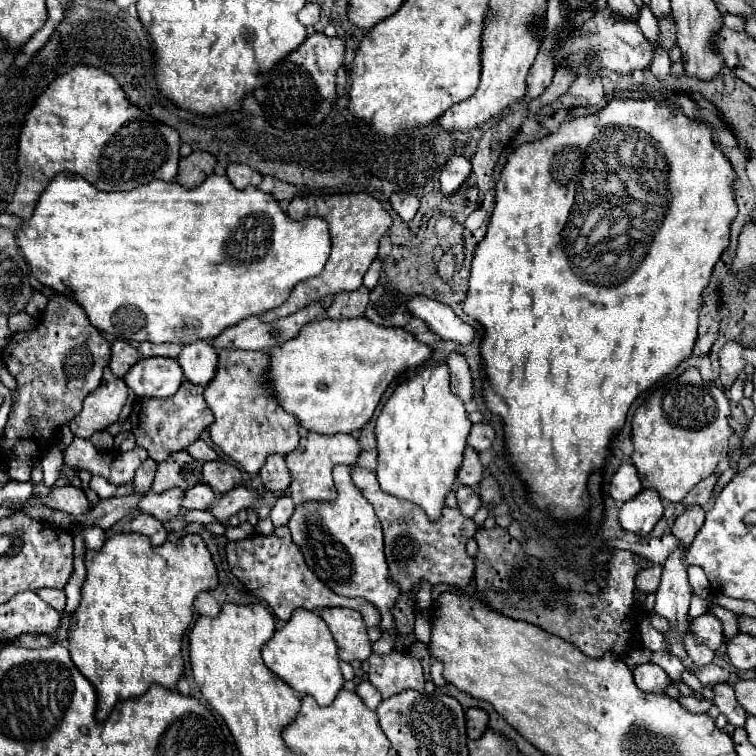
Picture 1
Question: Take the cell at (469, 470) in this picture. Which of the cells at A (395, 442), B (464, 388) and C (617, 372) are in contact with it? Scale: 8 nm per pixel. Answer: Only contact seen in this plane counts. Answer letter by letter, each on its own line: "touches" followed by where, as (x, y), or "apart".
A: touches (461, 464)
B: apart
C: apart

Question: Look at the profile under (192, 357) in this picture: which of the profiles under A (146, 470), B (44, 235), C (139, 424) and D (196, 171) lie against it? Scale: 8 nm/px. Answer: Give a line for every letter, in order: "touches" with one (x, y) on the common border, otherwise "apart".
A: apart
B: touches (195, 341)
C: touches (194, 383)
D: apart

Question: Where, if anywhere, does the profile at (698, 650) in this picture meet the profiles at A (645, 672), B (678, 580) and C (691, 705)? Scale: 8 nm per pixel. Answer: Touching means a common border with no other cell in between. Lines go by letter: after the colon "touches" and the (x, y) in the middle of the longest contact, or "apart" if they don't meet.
A: apart
B: touches (683, 644)
C: apart

